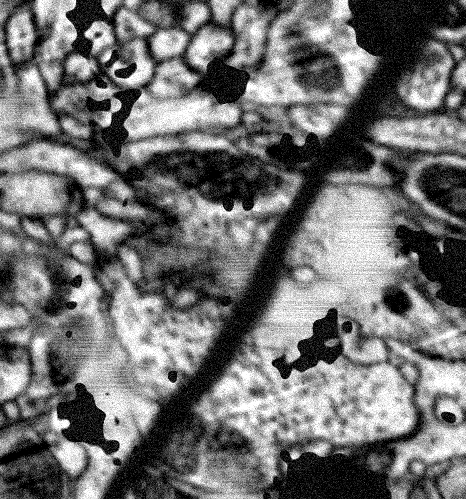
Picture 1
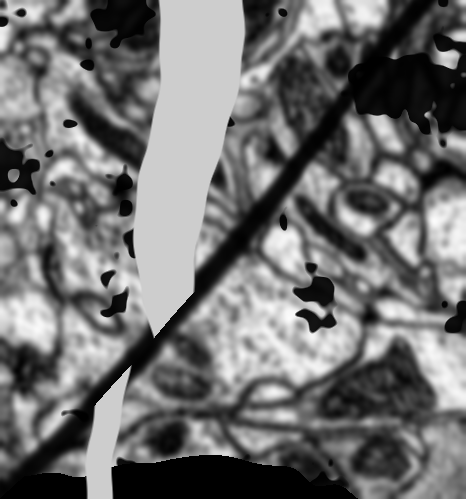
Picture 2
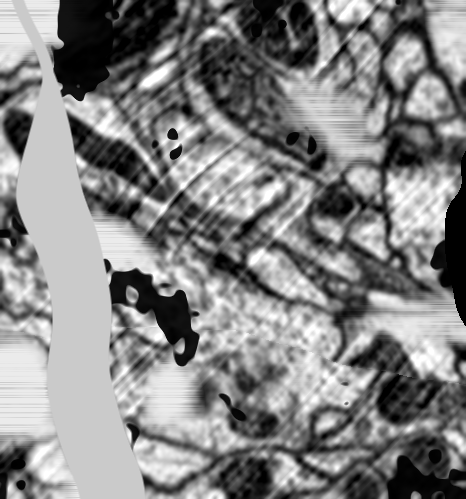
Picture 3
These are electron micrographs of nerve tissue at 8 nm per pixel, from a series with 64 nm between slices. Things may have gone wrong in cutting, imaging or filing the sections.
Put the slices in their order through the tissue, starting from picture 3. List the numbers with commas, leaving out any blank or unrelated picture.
3, 2, 1

